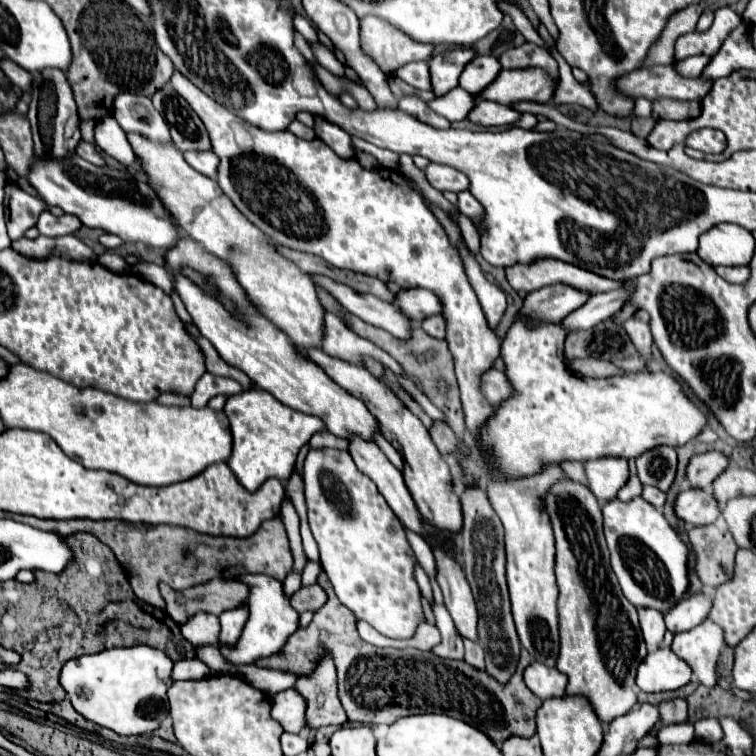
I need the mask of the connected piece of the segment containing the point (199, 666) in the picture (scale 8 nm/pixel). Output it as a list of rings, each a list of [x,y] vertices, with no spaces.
[[[198,658],[180,660],[174,664],[172,670],[172,680],[202,680],[208,676],[210,676],[210,668]]]

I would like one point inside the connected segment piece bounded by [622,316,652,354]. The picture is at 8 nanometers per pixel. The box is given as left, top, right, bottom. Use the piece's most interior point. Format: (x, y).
(639, 331)

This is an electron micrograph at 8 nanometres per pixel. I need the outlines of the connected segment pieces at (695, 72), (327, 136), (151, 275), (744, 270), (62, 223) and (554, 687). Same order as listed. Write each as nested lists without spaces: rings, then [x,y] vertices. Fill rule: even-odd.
[[[698,54],[698,56],[690,56],[686,60],[680,60],[674,66],[678,66],[678,70],[682,70],[682,74],[690,74],[690,78],[696,78],[702,74],[702,70],[706,68],[708,62],[710,62],[710,56]]]
[[[316,118],[316,136],[326,142],[342,160],[352,160],[354,158],[354,146],[350,136],[344,130],[338,130],[338,126],[330,126],[330,122],[322,122]]]
[[[140,262],[134,266],[136,272],[140,272],[140,276],[146,276],[150,282],[154,282],[166,296],[170,296],[174,290],[174,278],[166,272],[164,266],[156,266],[156,264],[146,264]]]
[[[718,266],[714,268],[718,276],[722,276],[726,282],[734,282],[734,284],[742,284],[746,282],[746,278],[750,276],[750,268],[748,266],[732,266],[732,268],[726,268],[726,266]]]
[[[48,210],[40,214],[38,222],[36,222],[36,228],[42,236],[50,236],[50,238],[56,238],[56,236],[66,236],[66,234],[74,234],[76,230],[80,230],[80,222],[78,218],[70,216],[70,214],[64,214],[64,216],[52,216]]]
[[[532,662],[524,670],[524,682],[534,696],[540,700],[562,698],[566,690],[566,676],[558,674],[556,668],[546,668],[540,662]]]

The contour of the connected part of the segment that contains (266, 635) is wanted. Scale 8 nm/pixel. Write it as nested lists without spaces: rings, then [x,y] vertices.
[[[246,574],[238,578],[240,582],[246,582],[250,586],[250,606],[256,606],[256,610],[248,610],[248,620],[244,624],[242,636],[238,640],[238,646],[234,650],[222,650],[222,656],[232,664],[252,664],[256,658],[272,656],[282,650],[286,640],[298,630],[298,618],[300,614],[290,606],[290,600],[284,596],[282,582],[266,576],[266,574]]]

